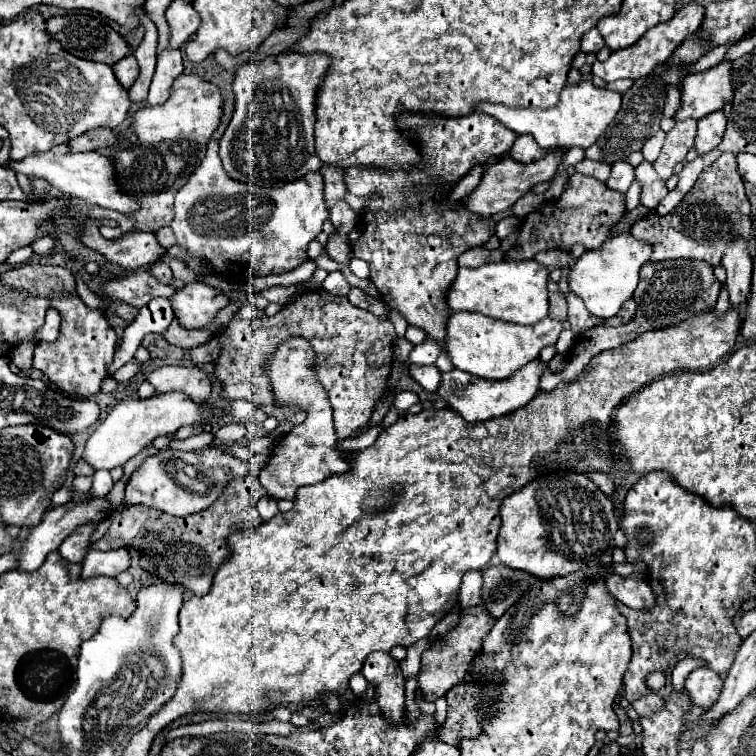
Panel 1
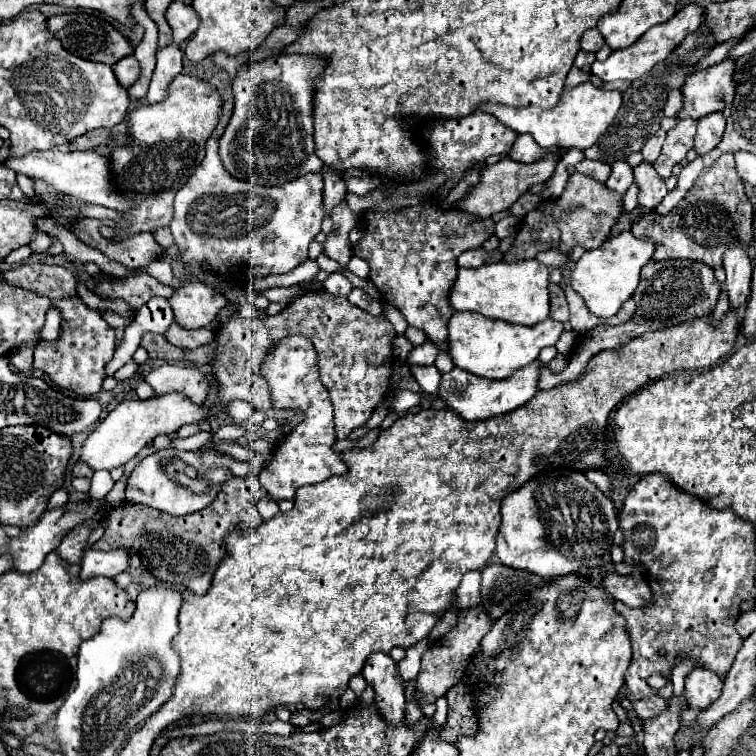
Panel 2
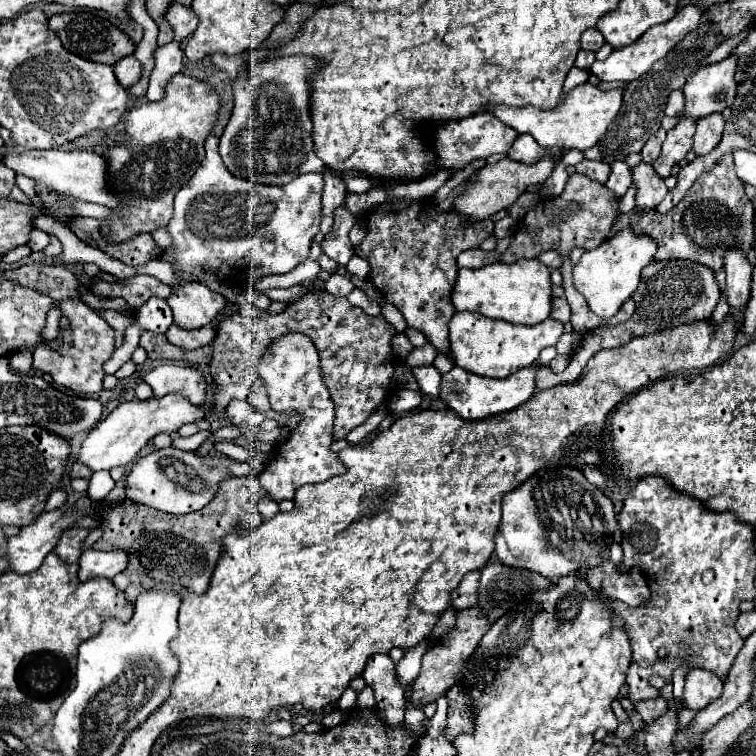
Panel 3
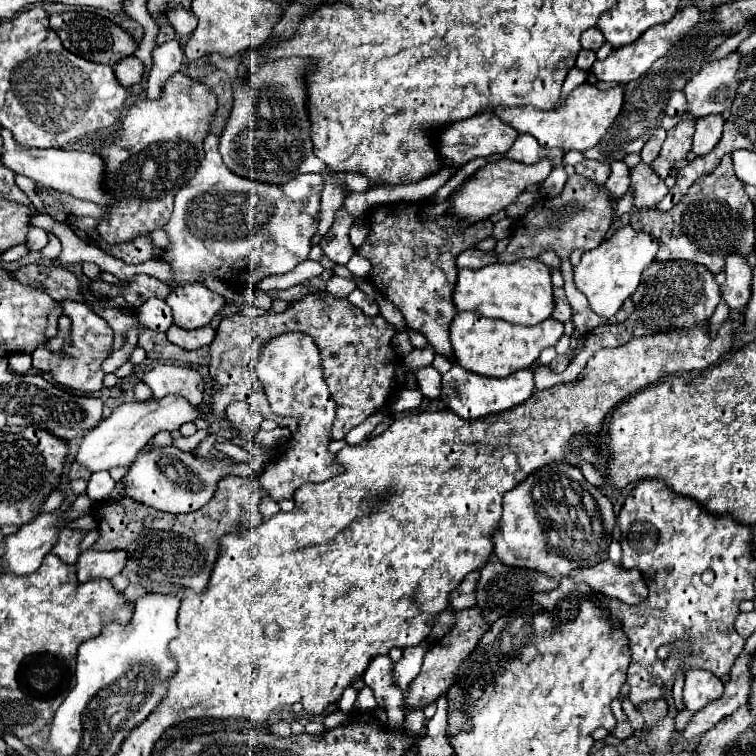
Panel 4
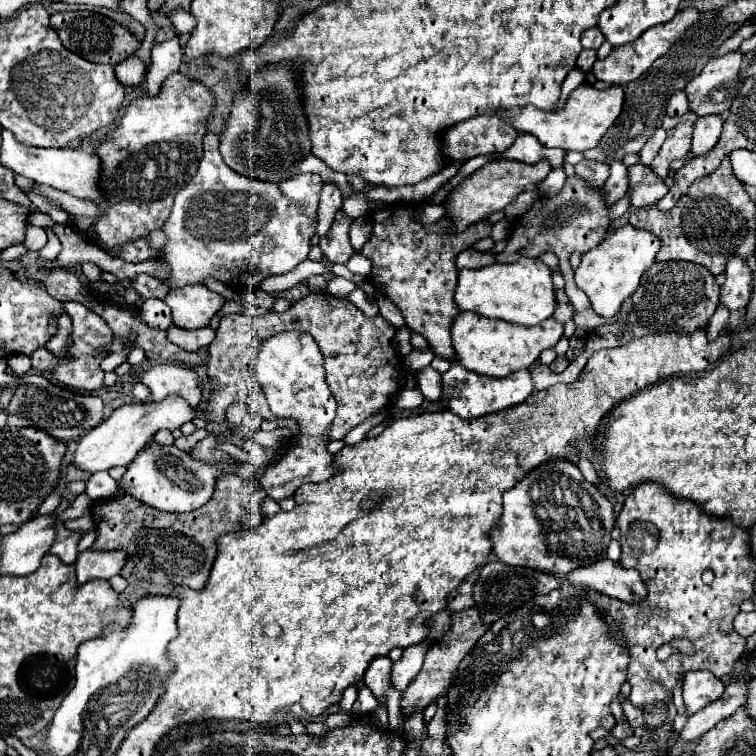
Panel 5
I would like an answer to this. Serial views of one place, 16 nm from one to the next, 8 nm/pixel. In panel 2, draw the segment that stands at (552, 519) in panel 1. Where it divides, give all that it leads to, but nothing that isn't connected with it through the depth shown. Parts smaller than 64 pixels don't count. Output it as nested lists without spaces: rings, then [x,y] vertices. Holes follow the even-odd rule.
[[[540,472],[530,484],[524,484],[502,500],[500,514],[502,524],[496,536],[496,556],[510,568],[556,580],[612,562],[610,550],[614,546],[614,532],[618,530],[614,504],[580,472]]]

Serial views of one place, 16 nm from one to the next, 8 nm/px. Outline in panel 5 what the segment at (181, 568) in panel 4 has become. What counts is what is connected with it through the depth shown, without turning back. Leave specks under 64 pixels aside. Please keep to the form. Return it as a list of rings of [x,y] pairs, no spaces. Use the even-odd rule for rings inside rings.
[[[236,474],[218,478],[212,500],[194,512],[168,514],[138,502],[124,494],[114,500],[100,500],[92,506],[92,516],[98,522],[98,538],[92,544],[94,550],[124,550],[136,564],[134,574],[162,586],[188,586],[202,590],[208,582],[212,564],[218,552],[218,538],[234,530],[256,528],[262,524],[260,502],[266,492],[254,478],[246,482]]]

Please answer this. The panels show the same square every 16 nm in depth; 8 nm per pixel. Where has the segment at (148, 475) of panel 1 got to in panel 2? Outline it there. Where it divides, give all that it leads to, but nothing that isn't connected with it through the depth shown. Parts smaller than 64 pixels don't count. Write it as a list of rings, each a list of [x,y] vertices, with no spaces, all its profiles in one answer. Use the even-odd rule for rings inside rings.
[[[174,448],[158,450],[152,456],[146,456],[130,474],[126,484],[126,504],[146,504],[150,508],[168,512],[172,516],[186,516],[210,506],[222,484],[230,478],[248,476],[248,464],[240,462],[218,450],[206,452],[182,452]]]

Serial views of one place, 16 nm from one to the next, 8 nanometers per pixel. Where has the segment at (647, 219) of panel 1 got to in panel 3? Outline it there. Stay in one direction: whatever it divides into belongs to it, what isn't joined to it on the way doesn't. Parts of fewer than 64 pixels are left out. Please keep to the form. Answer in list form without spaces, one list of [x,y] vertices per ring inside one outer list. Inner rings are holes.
[[[724,154],[694,186],[686,192],[684,200],[668,214],[644,210],[632,214],[630,226],[636,234],[652,236],[658,244],[654,260],[684,258],[702,262],[712,270],[724,266],[724,250],[728,246],[742,246],[750,250],[754,242],[754,206],[744,192],[744,182],[736,176],[732,154]]]

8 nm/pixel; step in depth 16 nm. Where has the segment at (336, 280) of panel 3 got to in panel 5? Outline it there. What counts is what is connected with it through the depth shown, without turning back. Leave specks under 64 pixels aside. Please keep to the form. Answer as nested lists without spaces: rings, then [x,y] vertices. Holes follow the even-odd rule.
[[[334,276],[332,280],[328,280],[328,292],[332,296],[338,296],[338,298],[346,298],[352,290],[356,288],[356,284],[352,280],[346,280],[346,278],[340,278],[340,276]]]

